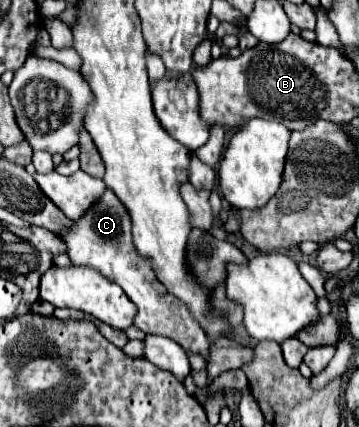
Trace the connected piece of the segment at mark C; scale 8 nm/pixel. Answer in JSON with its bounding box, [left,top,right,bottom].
[60,188,208,358]

